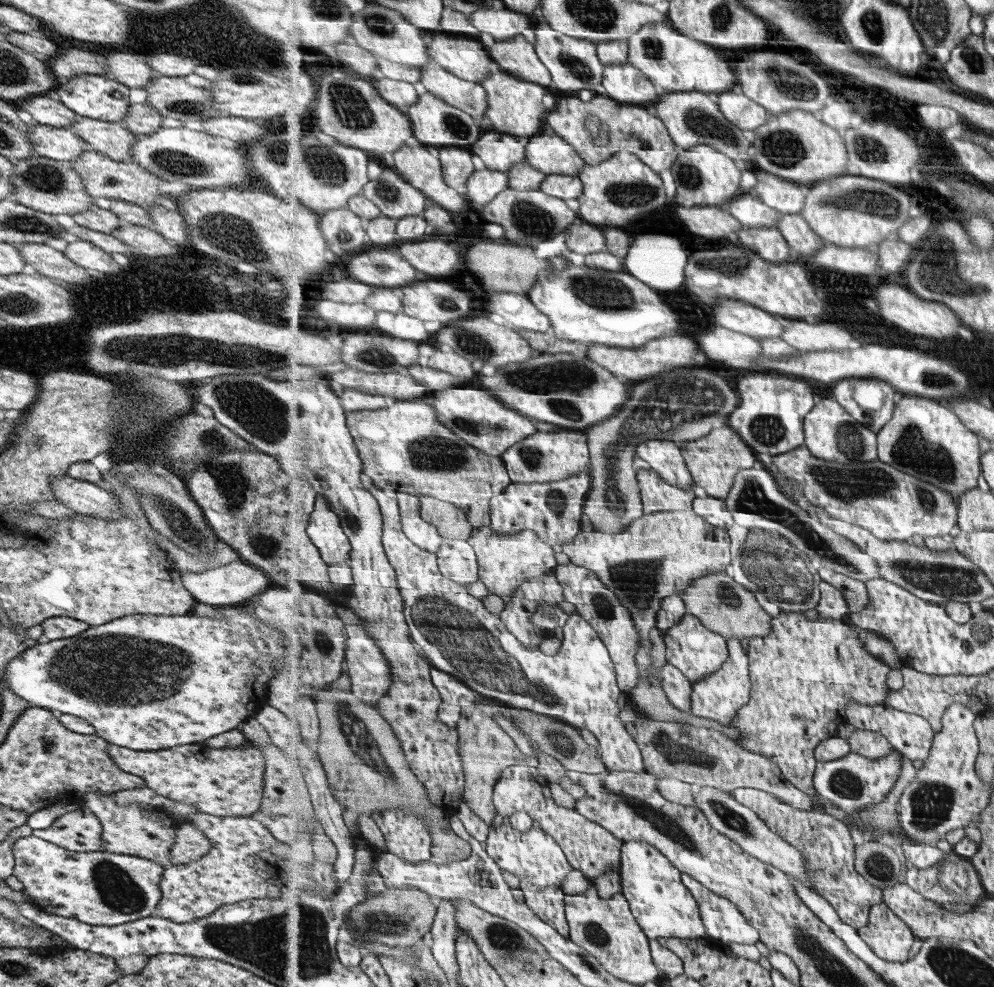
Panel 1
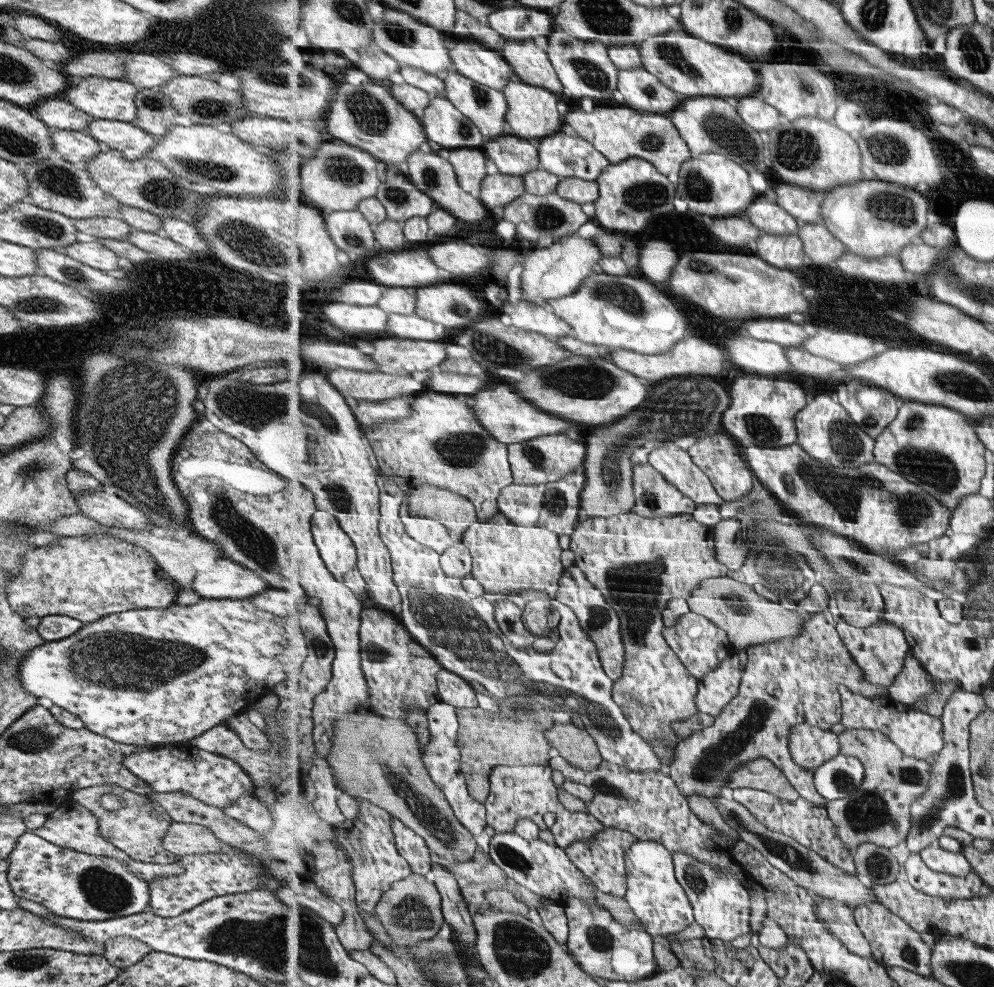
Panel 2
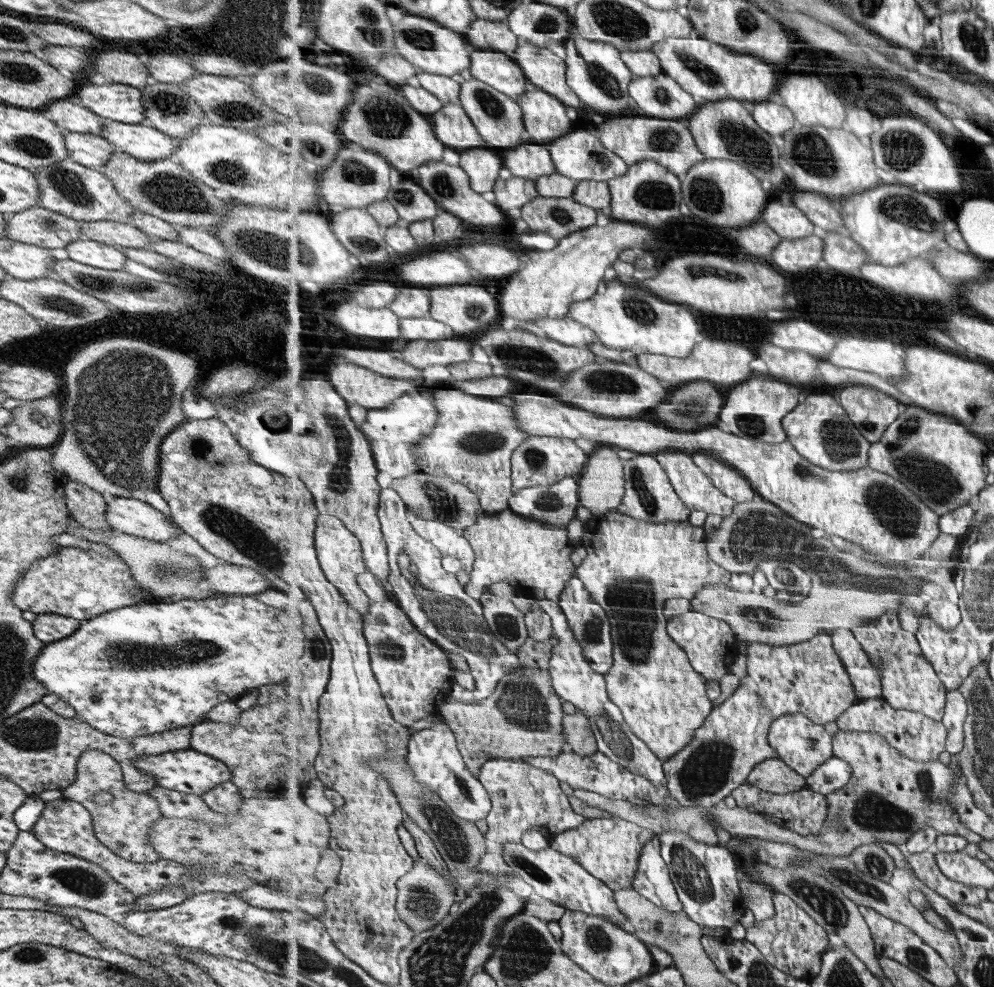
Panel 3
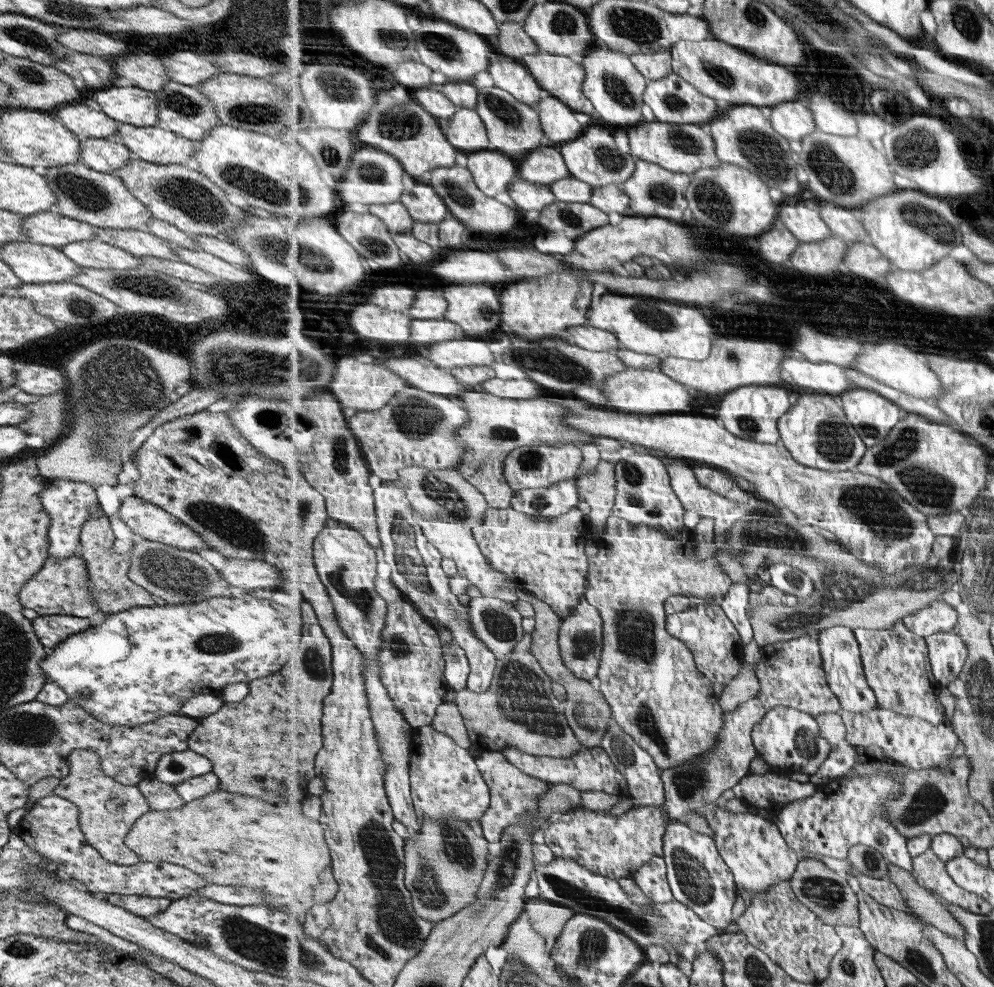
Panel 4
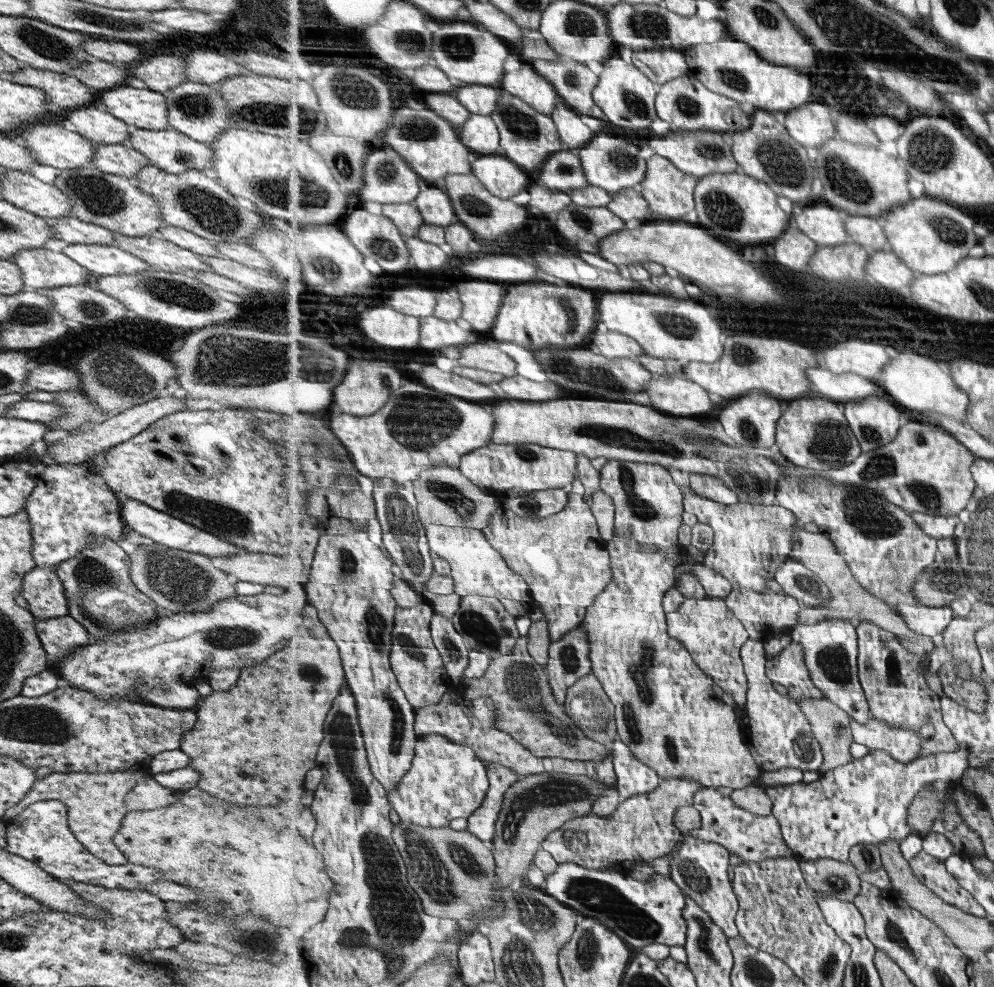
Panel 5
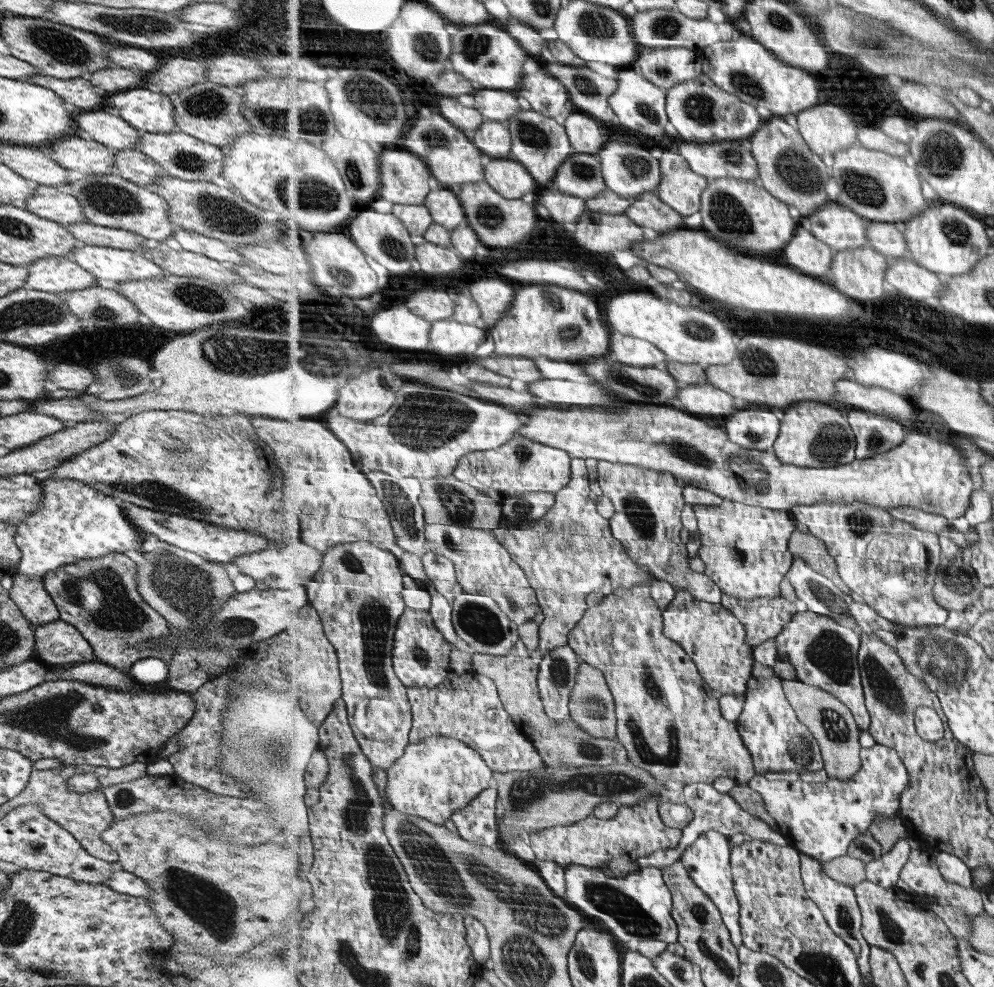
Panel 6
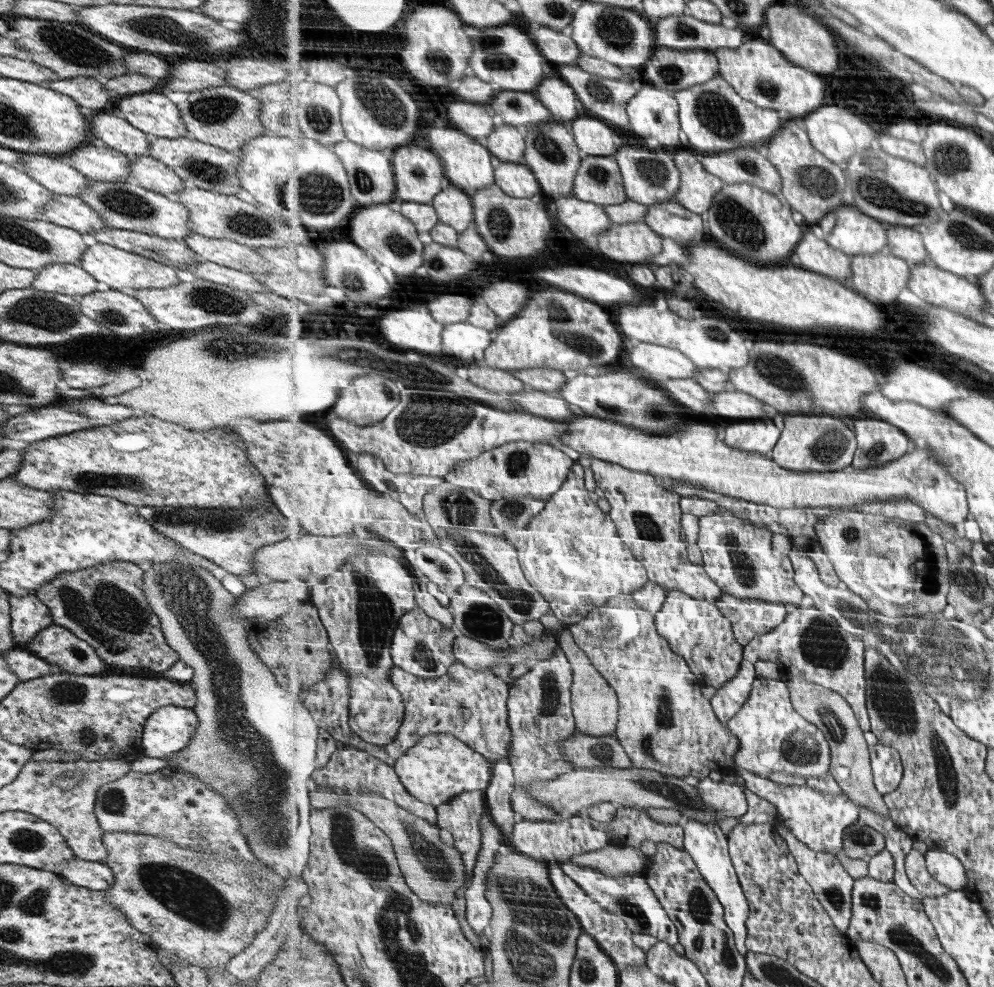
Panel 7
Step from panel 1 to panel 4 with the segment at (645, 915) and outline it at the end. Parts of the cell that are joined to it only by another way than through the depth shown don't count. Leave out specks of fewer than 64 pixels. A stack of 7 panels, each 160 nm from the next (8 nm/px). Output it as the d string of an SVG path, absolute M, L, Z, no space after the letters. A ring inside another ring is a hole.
M654 856L633 877L651 902L665 904L675 899L668 881L668 865L664 857Z

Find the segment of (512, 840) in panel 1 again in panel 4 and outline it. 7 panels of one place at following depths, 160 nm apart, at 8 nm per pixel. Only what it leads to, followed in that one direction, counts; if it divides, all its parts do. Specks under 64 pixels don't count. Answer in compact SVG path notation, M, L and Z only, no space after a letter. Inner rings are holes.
M557 856L549 864L538 863L534 877L540 886L540 896L557 905L572 908L576 914L596 916L608 922L615 929L625 933L641 947L649 945L695 944L701 946L712 936L719 935L721 930L703 920L689 905L677 899L668 903L653 903L642 907L634 903L630 894L620 881L613 877L593 872L585 865L568 857Z

